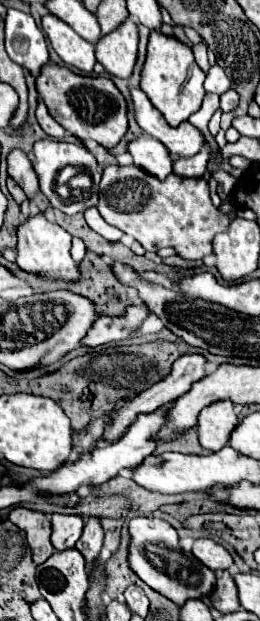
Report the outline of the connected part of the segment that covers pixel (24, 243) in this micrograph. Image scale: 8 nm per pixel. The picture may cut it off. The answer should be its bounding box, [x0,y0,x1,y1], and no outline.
[17,213,81,281]

